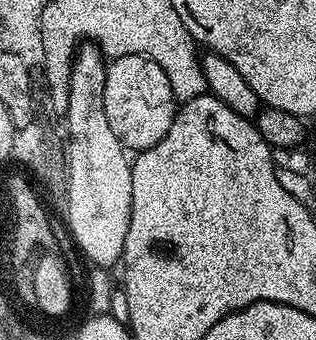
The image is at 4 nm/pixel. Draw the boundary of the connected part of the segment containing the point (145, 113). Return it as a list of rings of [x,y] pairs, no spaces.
[[[121,55],[107,64],[104,103],[113,136],[131,152],[152,148],[165,138],[177,111],[177,101],[165,70],[143,55]]]

